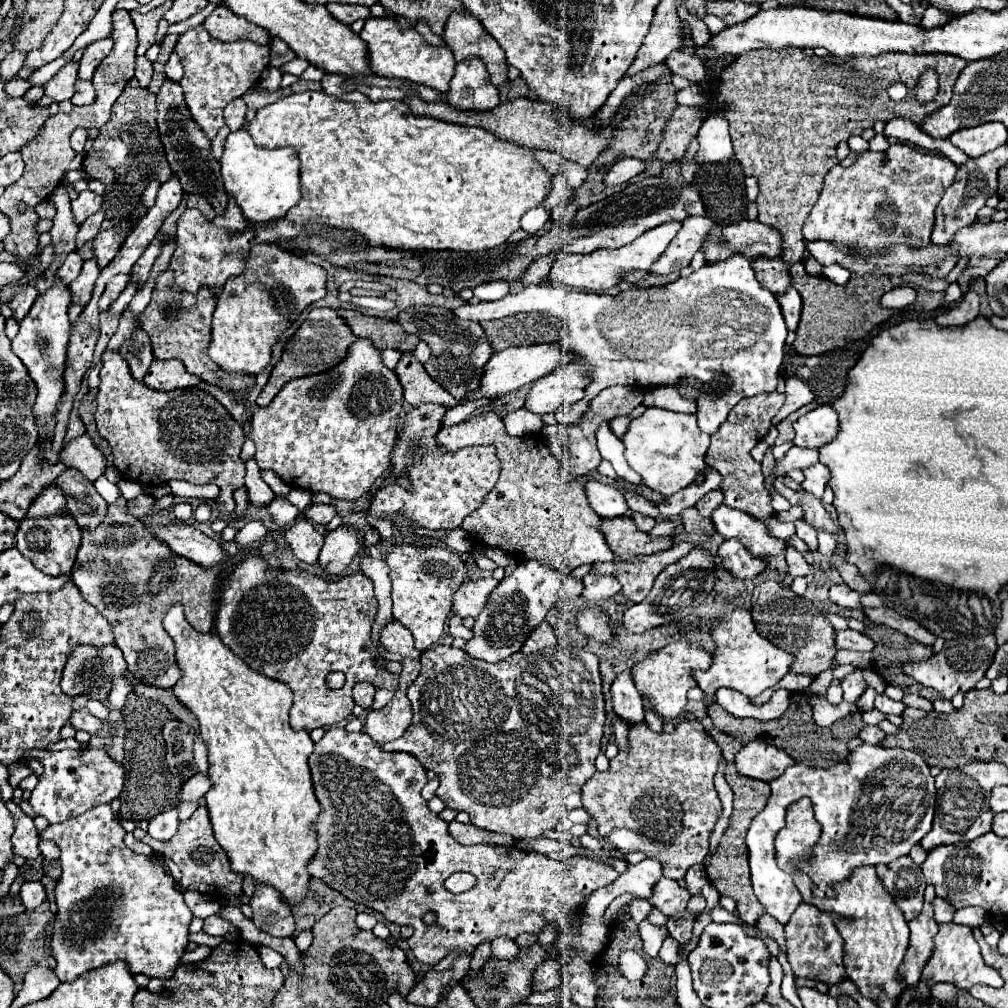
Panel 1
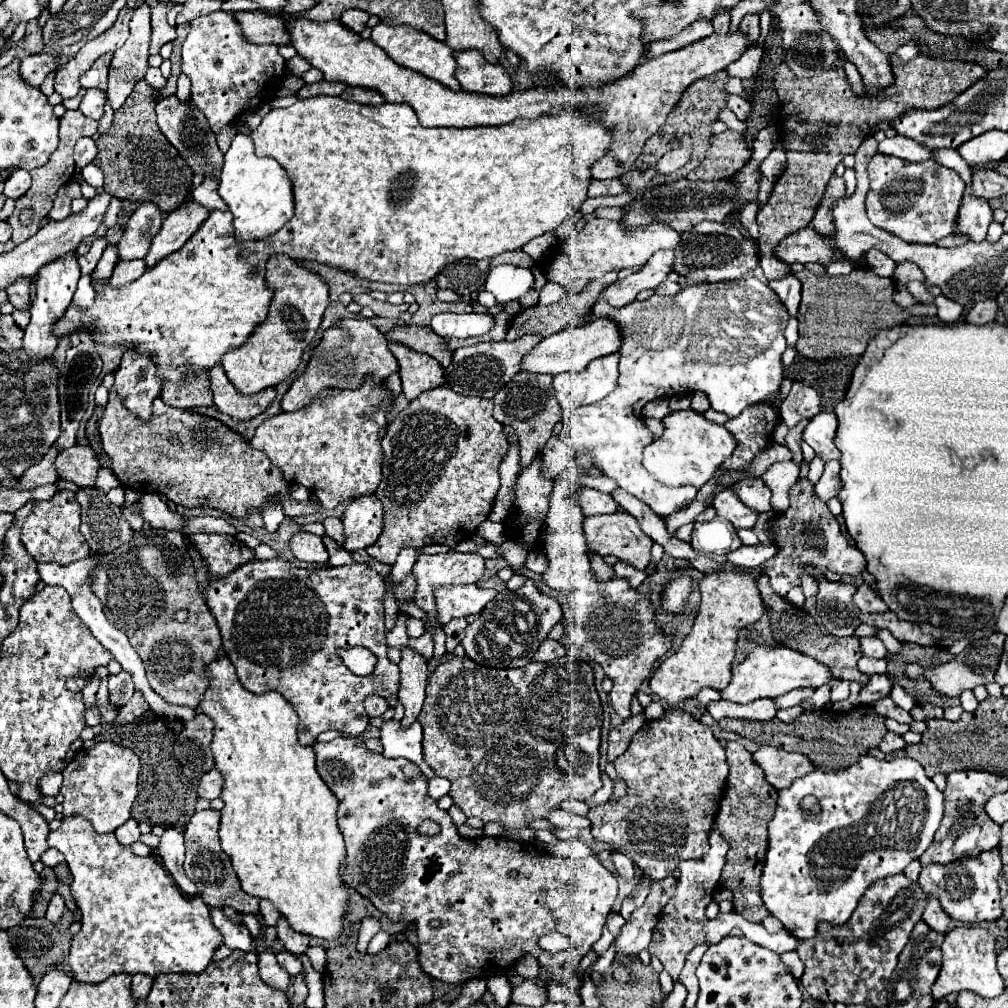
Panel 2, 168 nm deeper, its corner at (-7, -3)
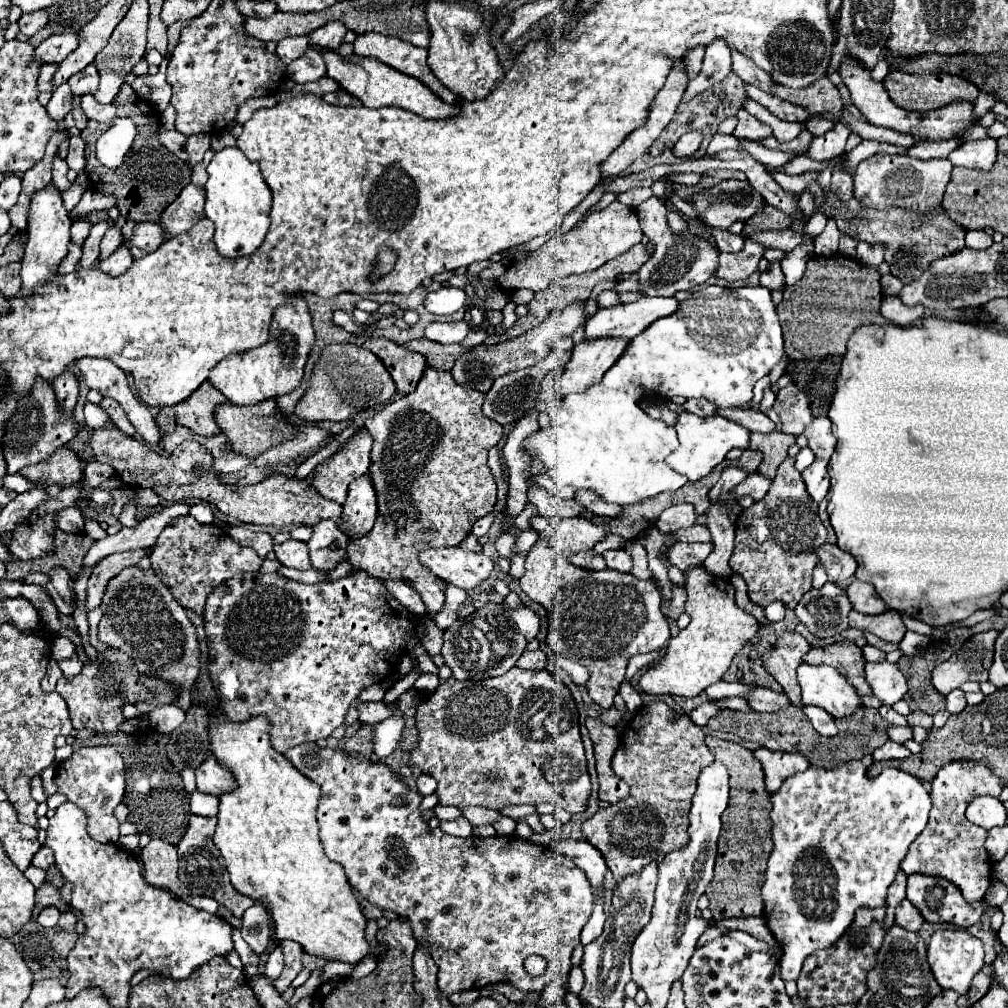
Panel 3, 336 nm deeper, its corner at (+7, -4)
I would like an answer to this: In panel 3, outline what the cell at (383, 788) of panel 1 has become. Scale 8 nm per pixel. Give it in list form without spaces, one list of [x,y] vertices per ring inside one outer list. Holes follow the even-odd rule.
[[[316,743],[296,745],[296,747],[288,749],[284,755],[292,761],[292,765],[302,775],[306,775],[308,779],[312,779],[314,783],[320,785],[320,791],[322,791],[320,795],[322,797],[320,797],[320,807],[318,807],[318,823],[320,823],[320,839],[324,843],[326,857],[330,857],[332,861],[338,861],[344,867],[352,889],[356,889],[360,893],[360,897],[364,897],[368,903],[372,903],[378,909],[392,911],[392,913],[396,913],[400,917],[406,917],[410,921],[414,939],[418,943],[426,943],[428,945],[430,955],[432,955],[434,963],[438,965],[438,989],[446,997],[456,993],[456,991],[482,989],[486,985],[494,985],[494,983],[500,983],[500,981],[508,981],[508,983],[512,983],[518,989],[540,993],[546,985],[550,985],[554,979],[558,979],[562,971],[568,971],[570,953],[580,943],[580,931],[582,931],[582,927],[586,925],[586,921],[588,921],[588,917],[592,913],[590,881],[586,881],[586,875],[582,873],[582,869],[578,869],[568,857],[562,857],[562,853],[554,853],[554,849],[550,849],[550,847],[540,847],[540,845],[534,845],[534,843],[530,843],[526,839],[520,839],[520,837],[500,837],[500,835],[496,835],[496,837],[490,837],[490,839],[482,839],[482,837],[466,837],[466,839],[462,839],[462,837],[454,837],[454,835],[444,833],[440,827],[432,829],[422,819],[422,811],[420,811],[422,795],[412,791],[386,763],[362,759],[358,753],[346,753],[342,749],[330,749],[330,747],[320,749]],[[394,797],[404,797],[406,805],[404,807],[394,807],[392,805]],[[422,919],[428,919],[430,925],[422,927]],[[528,955],[542,955],[546,959],[548,967],[546,967],[544,975],[532,977],[532,975],[528,975],[524,971],[524,959]]]

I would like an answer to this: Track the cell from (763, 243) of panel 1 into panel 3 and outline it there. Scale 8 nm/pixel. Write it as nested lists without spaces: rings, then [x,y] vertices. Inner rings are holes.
[[[650,197],[648,201],[640,203],[636,207],[636,215],[640,219],[644,235],[650,239],[654,245],[652,257],[640,267],[638,277],[640,277],[640,291],[644,295],[660,295],[660,297],[672,297],[676,291],[688,291],[694,285],[706,283],[710,277],[714,277],[718,269],[718,257],[720,251],[716,245],[712,245],[708,239],[698,237],[690,231],[676,233],[670,229],[668,219],[666,219],[666,203],[660,197]]]

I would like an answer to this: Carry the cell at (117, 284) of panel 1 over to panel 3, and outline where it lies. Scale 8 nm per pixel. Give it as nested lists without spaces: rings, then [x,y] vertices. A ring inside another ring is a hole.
[[[120,245],[120,247],[118,247],[118,249],[108,257],[108,259],[104,259],[104,261],[98,263],[98,269],[104,271],[106,275],[116,277],[116,275],[126,273],[126,271],[130,269],[132,261],[134,261],[134,259],[132,259],[128,247],[126,247],[126,245]]]

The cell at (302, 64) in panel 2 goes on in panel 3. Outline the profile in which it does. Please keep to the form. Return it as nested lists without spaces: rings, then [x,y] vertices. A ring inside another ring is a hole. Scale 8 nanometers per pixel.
[[[286,37],[278,43],[278,49],[276,49],[276,55],[280,57],[282,63],[290,63],[298,57],[302,57],[308,49],[308,37]]]

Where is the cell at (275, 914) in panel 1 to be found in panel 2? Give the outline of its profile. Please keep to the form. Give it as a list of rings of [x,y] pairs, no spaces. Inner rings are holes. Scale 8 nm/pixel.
[[[284,918],[278,920],[276,930],[278,930],[278,938],[284,940],[288,952],[292,952],[292,954],[306,954],[306,950],[308,950],[308,942],[310,942],[310,938],[308,938],[306,934],[294,932],[294,930],[290,928],[290,924],[288,924]]]

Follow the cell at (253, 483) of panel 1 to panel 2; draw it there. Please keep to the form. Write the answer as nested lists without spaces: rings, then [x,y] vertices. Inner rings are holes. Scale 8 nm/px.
[[[264,504],[262,518],[264,518],[264,528],[274,534],[284,520],[284,514],[280,512],[280,504]]]

